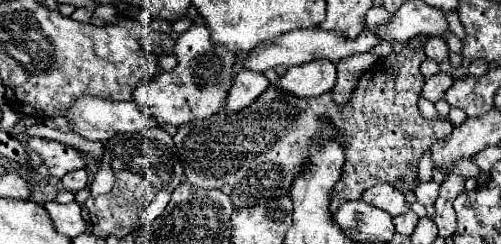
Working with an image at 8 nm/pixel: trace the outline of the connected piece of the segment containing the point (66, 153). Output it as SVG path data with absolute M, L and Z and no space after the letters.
M29 138L27 146L41 156L49 174L55 176L55 178L61 178L63 174L79 170L79 168L87 168L87 160L75 148L59 144L55 140Z

